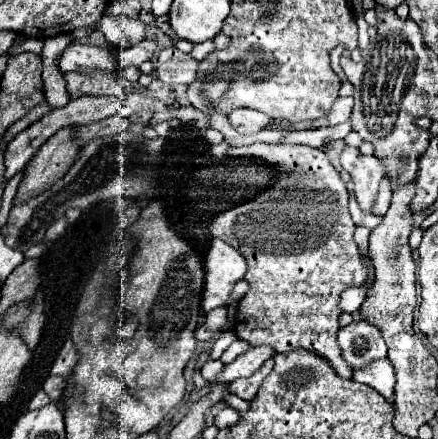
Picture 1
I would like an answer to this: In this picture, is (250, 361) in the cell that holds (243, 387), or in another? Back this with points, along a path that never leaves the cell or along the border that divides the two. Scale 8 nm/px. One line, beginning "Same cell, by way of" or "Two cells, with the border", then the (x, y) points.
Two cells, with the border (228, 383), (233, 382), (237, 378), (249, 378), (267, 360), (273, 359)

